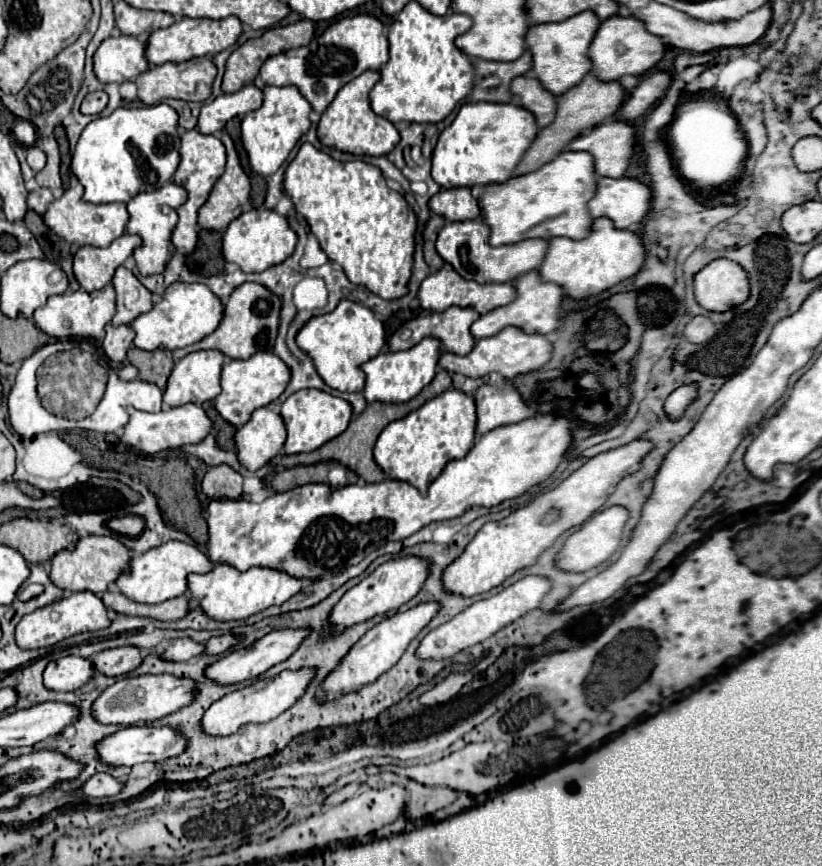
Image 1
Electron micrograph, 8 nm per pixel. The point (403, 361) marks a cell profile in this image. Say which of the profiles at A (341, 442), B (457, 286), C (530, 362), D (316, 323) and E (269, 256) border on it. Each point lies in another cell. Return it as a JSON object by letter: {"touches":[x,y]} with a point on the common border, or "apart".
{"A":{"touches":[409,399]},"B":"apart","C":{"touches":[438,360]},"D":{"touches":[364,372]},"E":"apart"}

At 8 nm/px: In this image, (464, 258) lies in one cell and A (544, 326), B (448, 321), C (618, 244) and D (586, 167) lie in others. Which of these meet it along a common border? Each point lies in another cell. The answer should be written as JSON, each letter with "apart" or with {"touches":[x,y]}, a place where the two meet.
{"A":{"touches":[524,273]},"B":"apart","C":{"touches":[544,256]},"D":{"touches":[507,243]}}

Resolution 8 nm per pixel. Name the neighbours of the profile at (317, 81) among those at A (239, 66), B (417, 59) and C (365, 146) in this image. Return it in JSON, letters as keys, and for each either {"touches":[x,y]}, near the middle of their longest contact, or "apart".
{"A":{"touches":[279,53]},"B":{"touches":[388,49]},"C":{"touches":[346,83]}}

